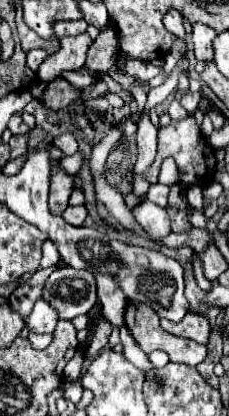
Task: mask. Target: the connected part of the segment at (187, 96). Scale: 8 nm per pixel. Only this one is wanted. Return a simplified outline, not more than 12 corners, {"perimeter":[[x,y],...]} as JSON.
{"perimeter":[[184,93],[182,105],[190,115],[198,109],[200,95]]}

